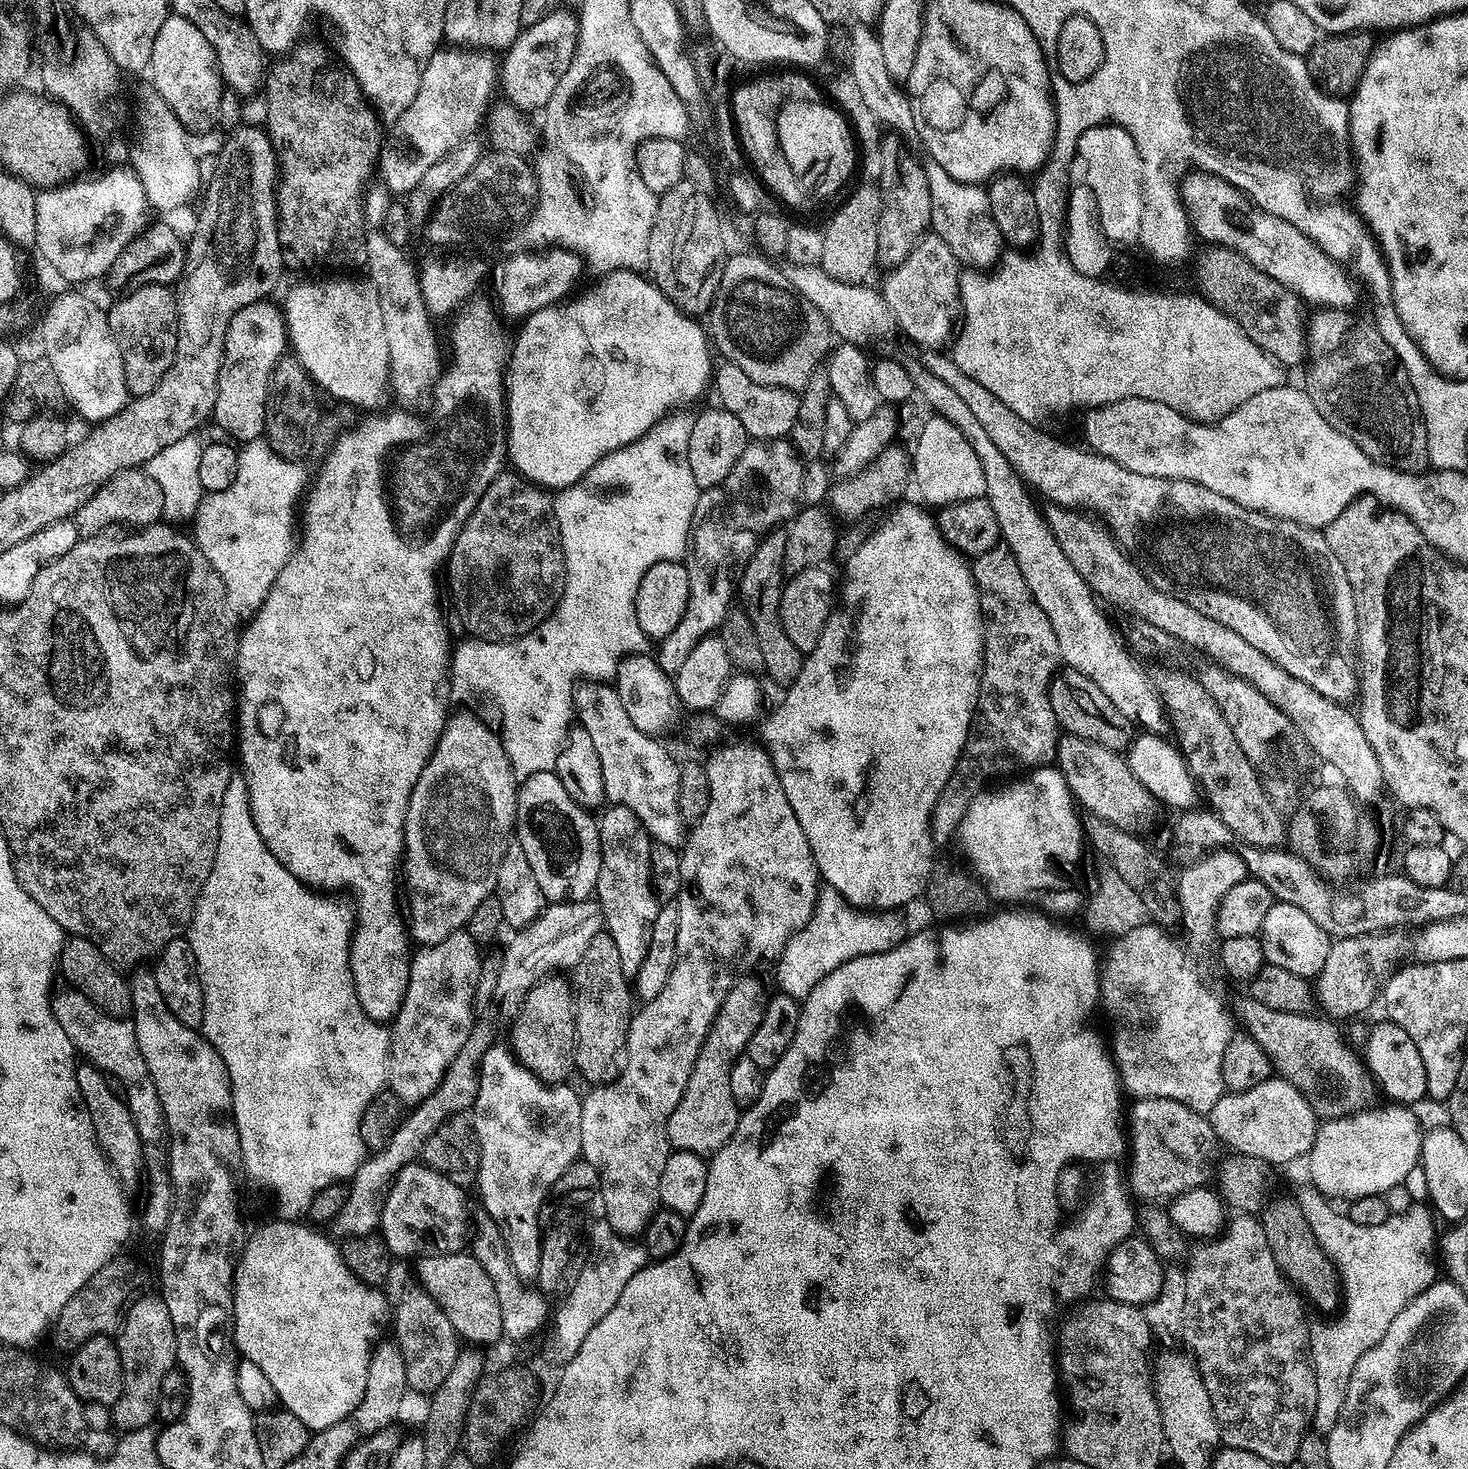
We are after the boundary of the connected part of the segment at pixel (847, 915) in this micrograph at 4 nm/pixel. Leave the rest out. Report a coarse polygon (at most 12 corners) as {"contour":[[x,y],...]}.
{"contour":[[821,887],[776,964],[803,1002],[838,966],[906,939],[896,910]]}

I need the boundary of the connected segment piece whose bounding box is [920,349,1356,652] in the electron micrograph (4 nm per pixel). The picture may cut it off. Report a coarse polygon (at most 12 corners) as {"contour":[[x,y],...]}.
{"contour":[[954,386],[1029,489],[1095,517],[1222,626],[1312,624],[1356,648],[1321,529],[1134,474]]}

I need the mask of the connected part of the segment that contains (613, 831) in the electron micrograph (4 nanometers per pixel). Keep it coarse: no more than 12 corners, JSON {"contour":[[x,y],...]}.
{"contour":[[624,805],[599,813],[594,899],[622,974],[646,962],[662,910],[654,841]]}

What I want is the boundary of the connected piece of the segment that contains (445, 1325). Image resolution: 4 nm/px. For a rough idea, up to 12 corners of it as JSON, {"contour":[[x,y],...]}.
{"contour":[[426,1289],[394,1304],[409,1389],[446,1382],[462,1341]]}

